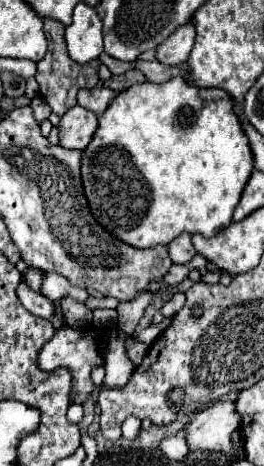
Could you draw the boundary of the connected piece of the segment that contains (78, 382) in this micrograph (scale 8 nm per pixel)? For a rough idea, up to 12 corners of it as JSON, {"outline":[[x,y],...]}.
{"outline":[[61,327],[41,349],[43,371],[73,373],[73,401],[93,391],[105,333]]}

